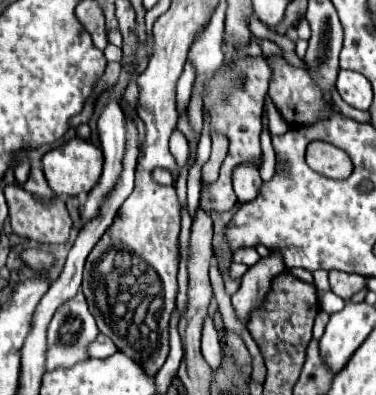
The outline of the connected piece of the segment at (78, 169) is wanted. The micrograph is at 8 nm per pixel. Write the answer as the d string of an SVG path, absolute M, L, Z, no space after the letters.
M73 137L69 139L65 145L51 149L49 153L45 153L43 157L43 173L49 181L49 187L53 189L55 195L79 195L79 193L89 193L91 187L97 183L99 175L103 169L103 153L97 145Z

